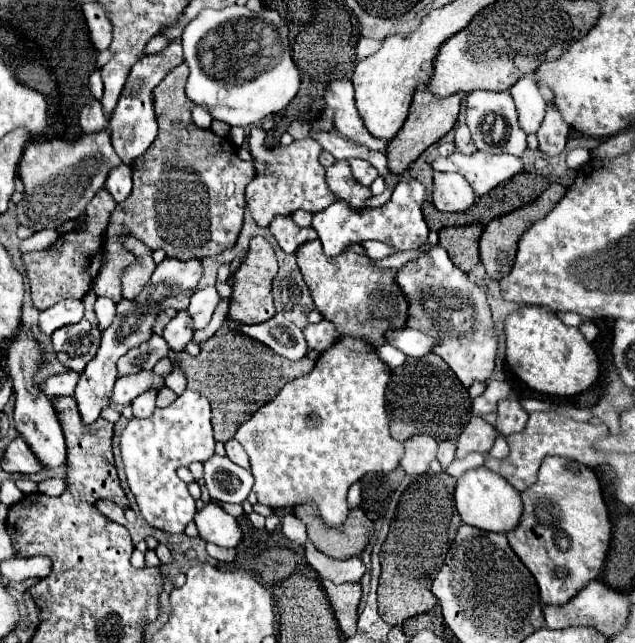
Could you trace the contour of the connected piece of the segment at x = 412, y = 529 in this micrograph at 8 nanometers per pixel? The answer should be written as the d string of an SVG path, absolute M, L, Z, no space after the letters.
M441 471L413 481L397 505L389 535L381 549L381 579L377 591L379 615L389 625L401 625L405 619L425 613L435 607L437 599L431 593L431 581L443 565L445 553L453 543L461 517L453 501L455 479Z

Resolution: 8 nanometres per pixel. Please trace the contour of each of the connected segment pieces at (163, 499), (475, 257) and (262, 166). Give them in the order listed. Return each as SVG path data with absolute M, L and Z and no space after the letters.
M185 389L169 407L165 409L155 409L151 417L147 419L131 419L127 427L123 429L121 435L121 457L125 465L125 475L129 481L129 487L139 503L141 515L151 527L163 529L167 533L183 533L187 523L193 521L195 515L195 501L187 491L187 485L177 477L177 467L187 467L193 461L207 461L213 455L215 439L213 439L213 429L209 421L209 401L197 391Z
M473 223L465 227L443 227L439 231L439 245L447 249L451 261L465 273L479 263L479 237L483 225Z
M257 127L251 129L249 145L255 159L253 165L257 169L257 175L247 185L247 207L259 225L267 227L273 217L289 215L297 209L315 213L337 201L325 183L325 169L319 165L319 153L323 151L319 141L311 137L305 139L305 155L297 155L297 163L291 163L291 167L283 167L285 163L265 163L269 151L265 151L265 139L257 137Z

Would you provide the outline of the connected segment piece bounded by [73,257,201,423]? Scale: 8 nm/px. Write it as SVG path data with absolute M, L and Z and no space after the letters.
M165 259L163 263L157 265L155 273L151 275L149 283L143 287L143 291L137 295L137 299L121 299L117 303L117 315L115 321L103 331L103 341L101 347L95 355L93 361L87 363L85 371L81 373L81 379L75 387L75 401L81 413L81 419L85 423L93 423L99 419L99 413L103 407L109 405L109 395L113 389L113 383L117 379L117 361L123 357L131 347L141 345L153 335L153 325L157 311L161 307L177 307L185 309L189 305L189 297L195 293L197 281L201 277L201 261L179 261L179 259Z

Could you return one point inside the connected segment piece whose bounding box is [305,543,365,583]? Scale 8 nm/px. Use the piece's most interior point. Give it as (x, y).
(334, 570)

